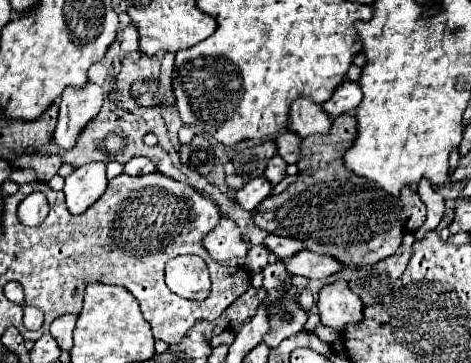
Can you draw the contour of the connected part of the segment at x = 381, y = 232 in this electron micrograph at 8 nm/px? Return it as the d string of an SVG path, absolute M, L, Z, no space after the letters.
M338 115L328 135L312 135L302 141L304 153L298 163L304 173L296 183L278 195L268 195L254 211L254 223L274 235L302 239L308 251L328 253L344 265L374 265L402 243L404 233L418 229L426 219L426 205L418 193L404 187L400 197L388 195L366 179L344 169L342 153L352 145L356 135L354 115Z

